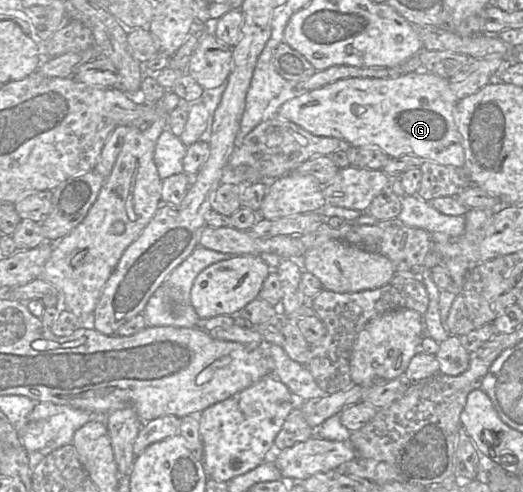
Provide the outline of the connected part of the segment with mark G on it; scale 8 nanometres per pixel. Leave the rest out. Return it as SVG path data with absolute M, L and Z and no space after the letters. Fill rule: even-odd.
M425 70L404 73L390 78L344 78L323 87L313 89L283 103L277 115L287 119L313 135L323 137L335 137L343 140L346 144L355 147L378 147L389 157L397 157L405 154L414 155L424 160L430 160L442 165L464 166L464 150L460 143L460 134L454 121L454 108L458 99L449 87L448 79L442 78Z

